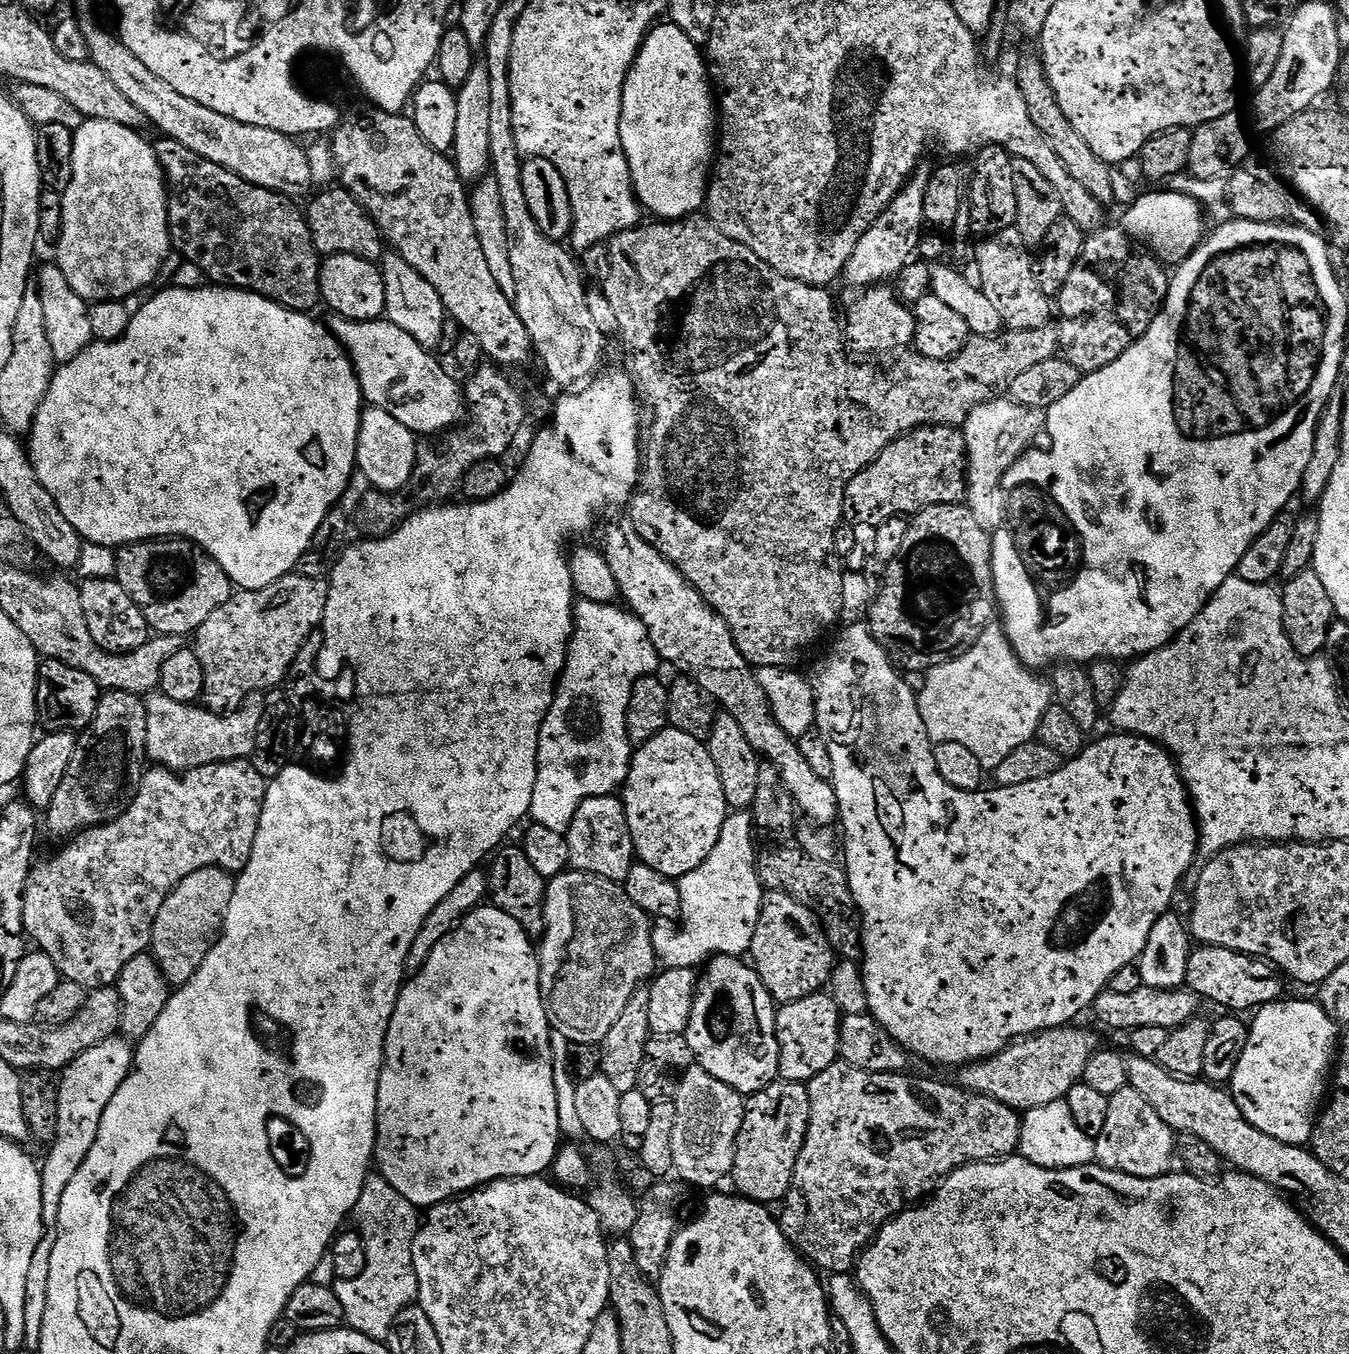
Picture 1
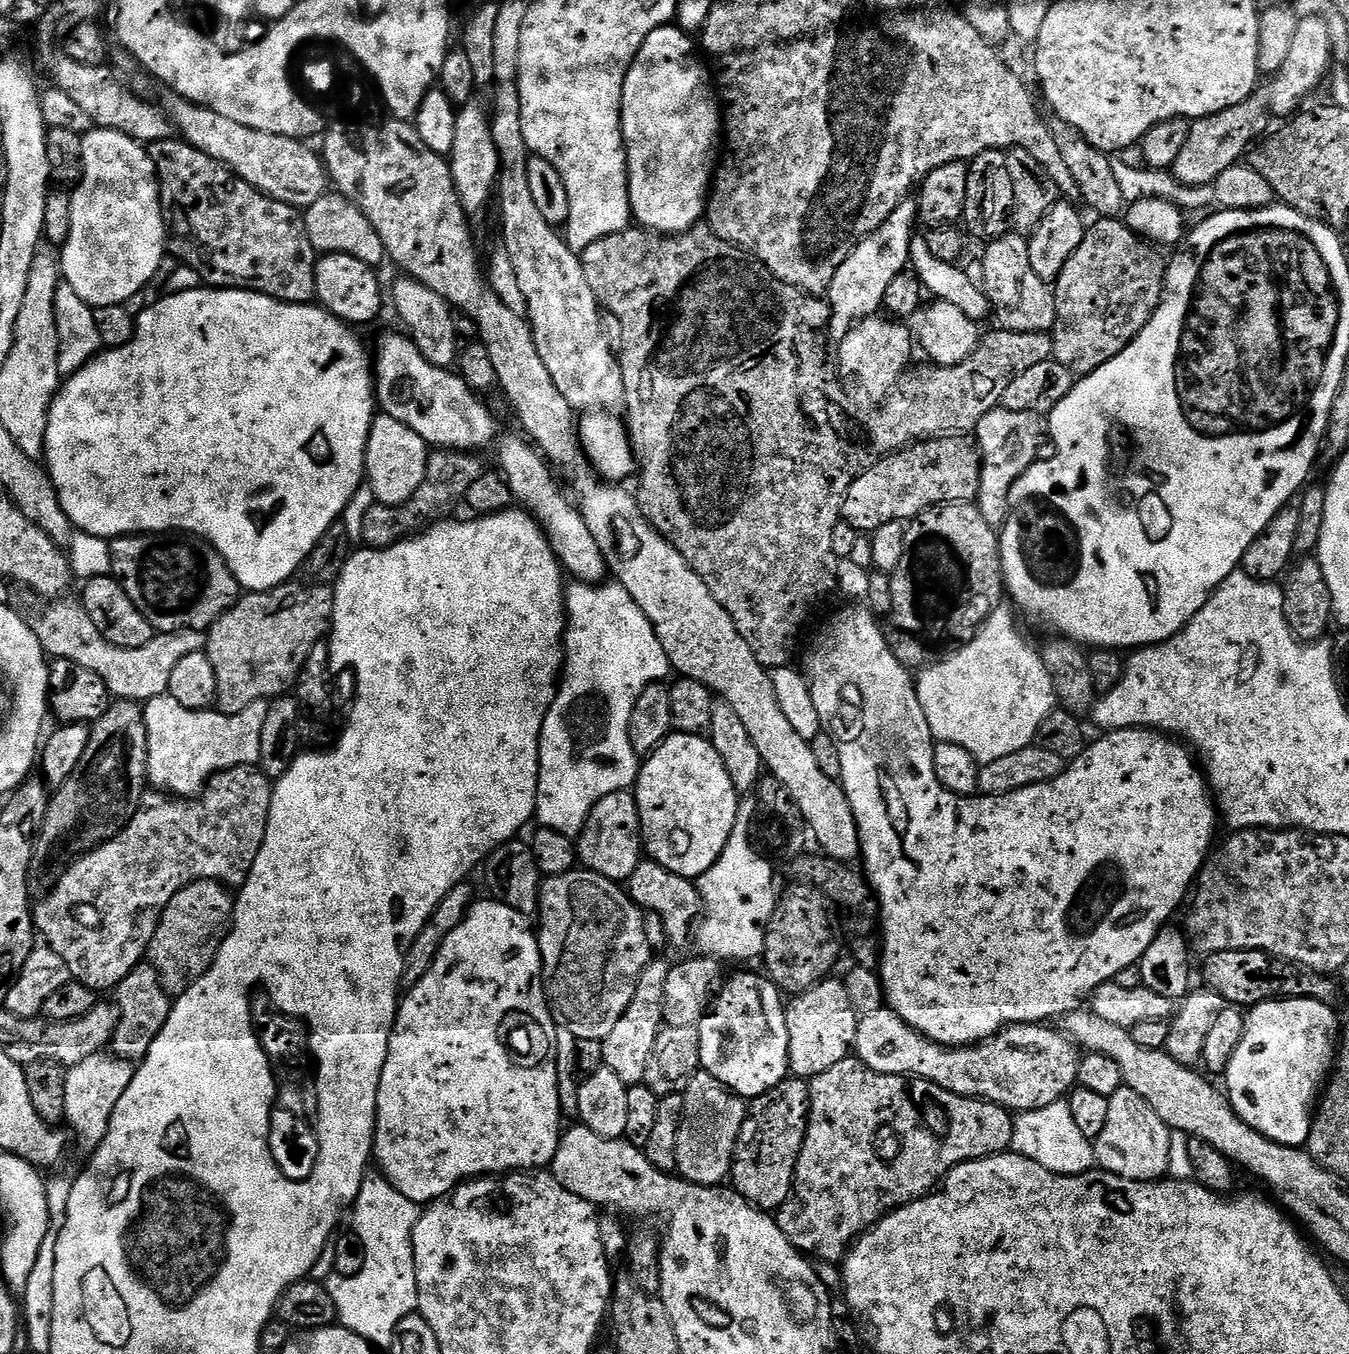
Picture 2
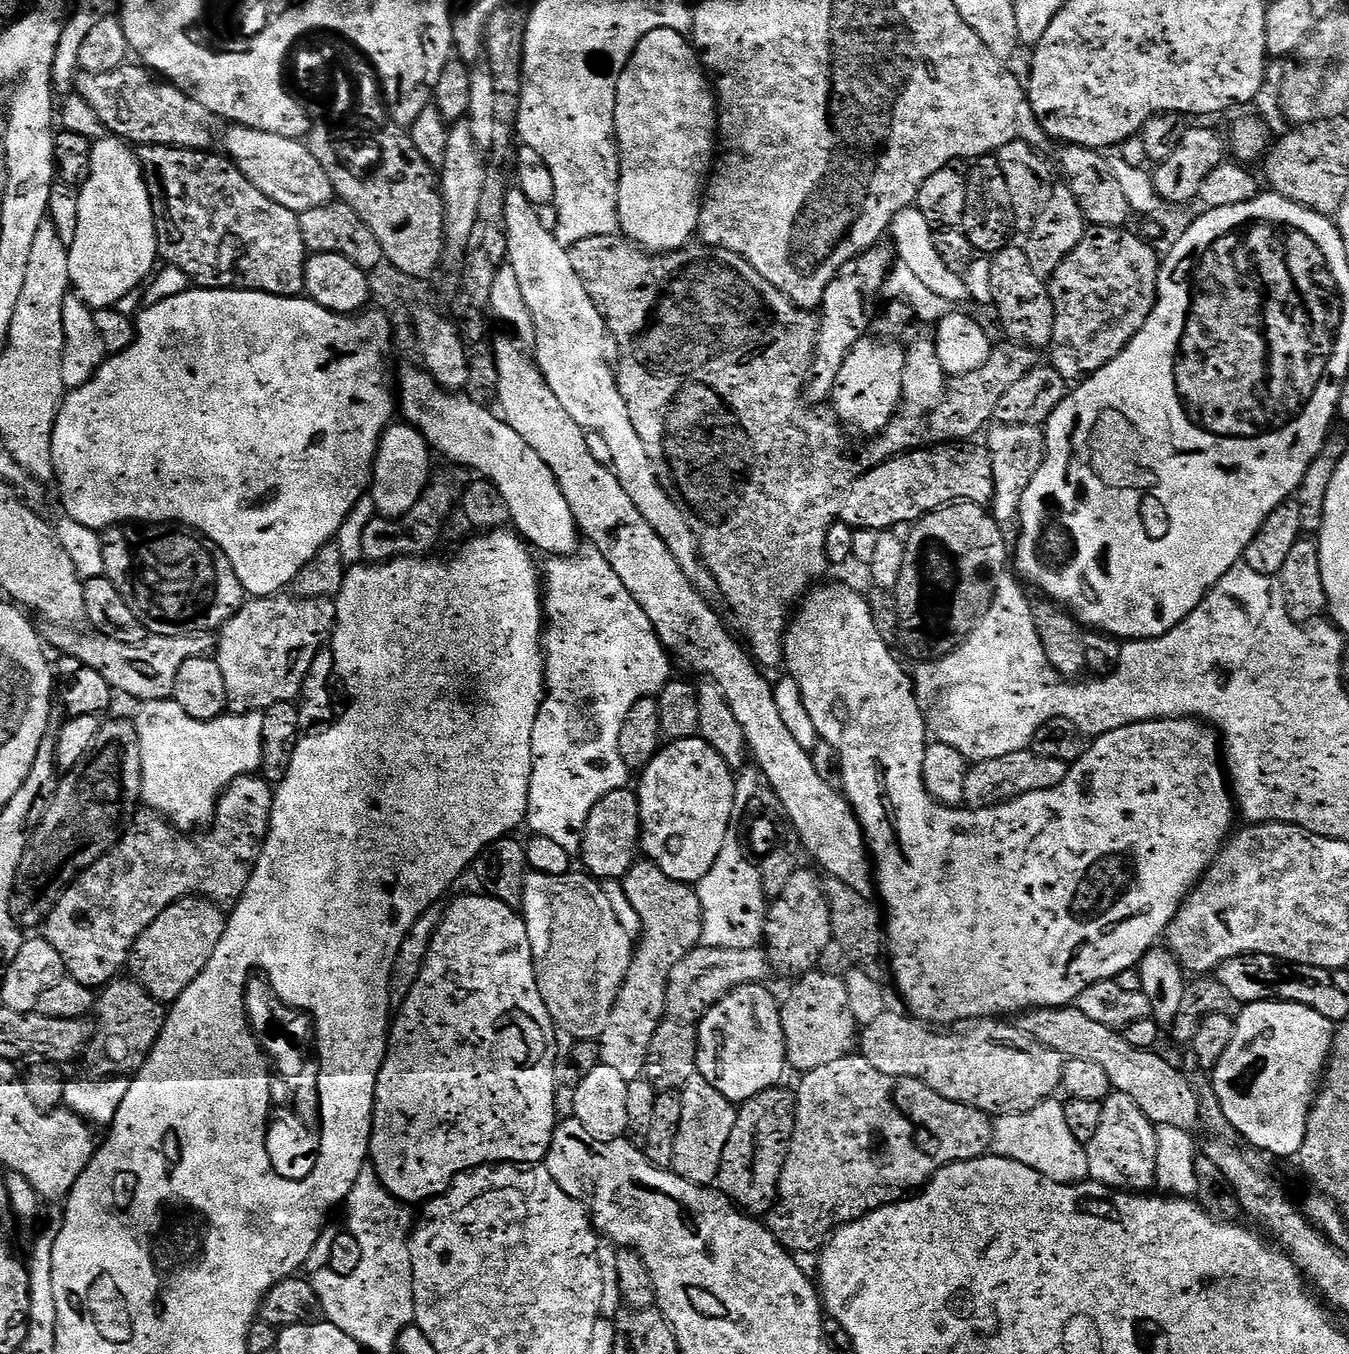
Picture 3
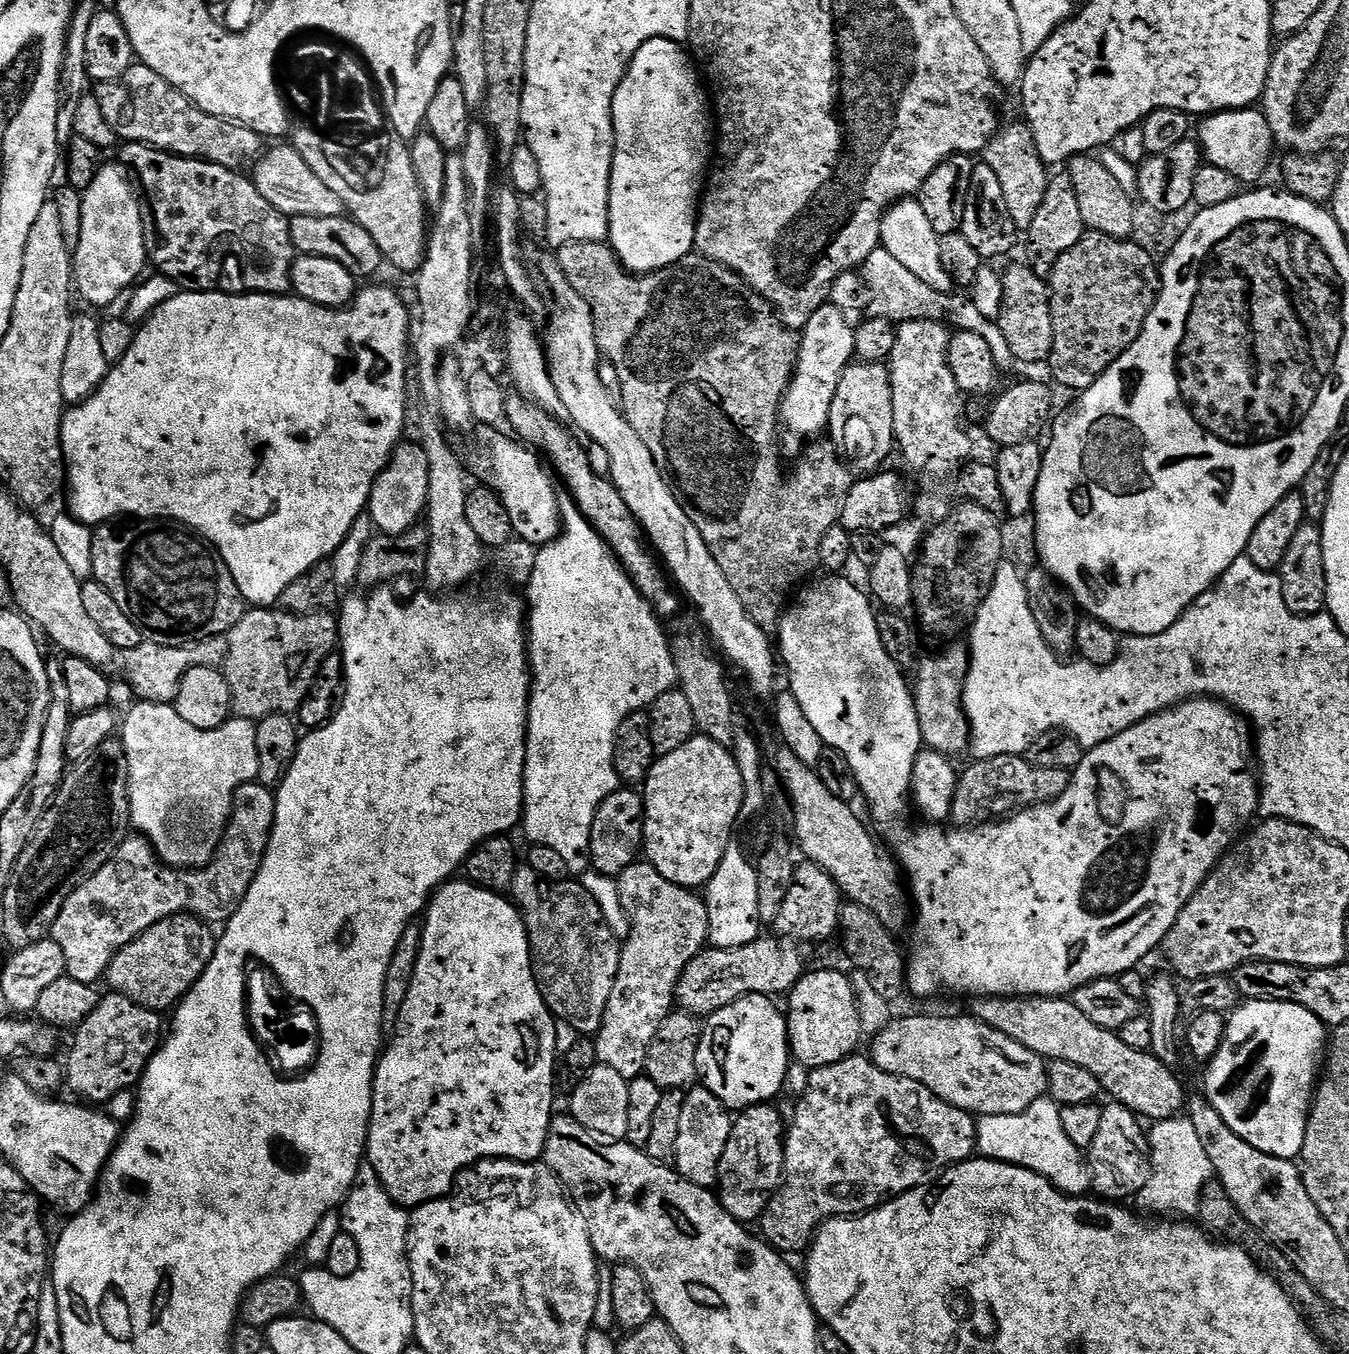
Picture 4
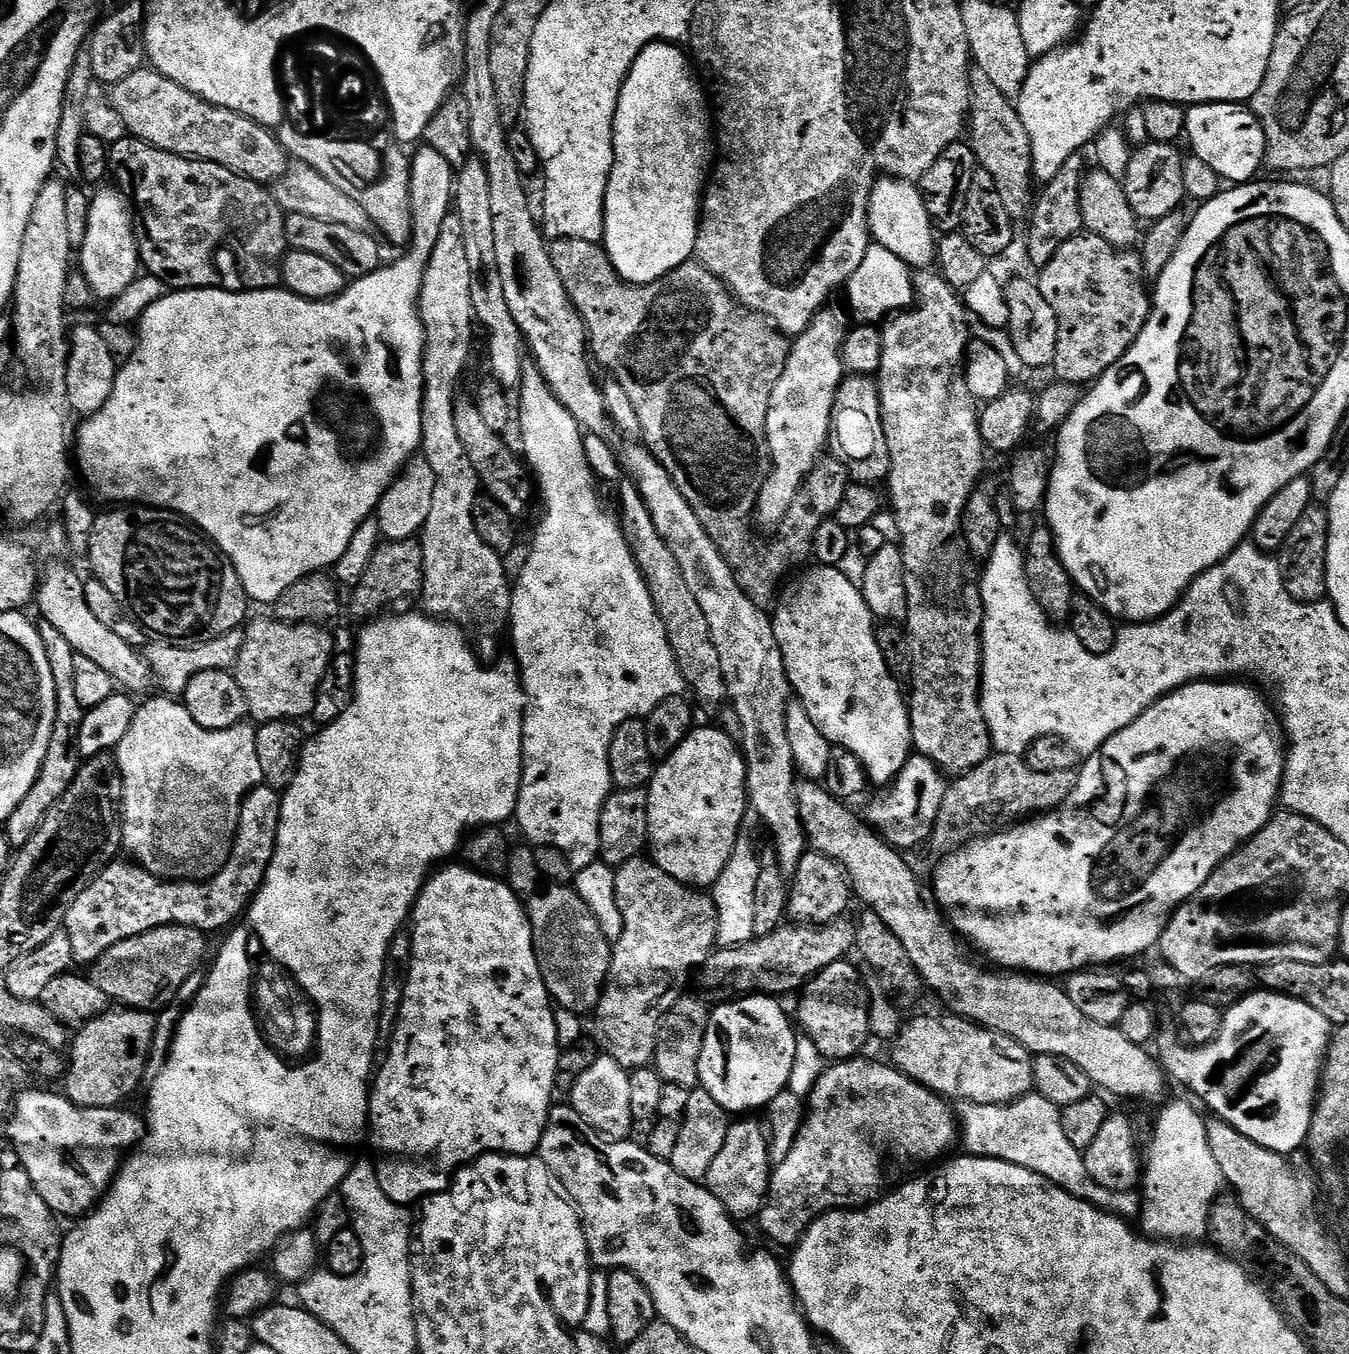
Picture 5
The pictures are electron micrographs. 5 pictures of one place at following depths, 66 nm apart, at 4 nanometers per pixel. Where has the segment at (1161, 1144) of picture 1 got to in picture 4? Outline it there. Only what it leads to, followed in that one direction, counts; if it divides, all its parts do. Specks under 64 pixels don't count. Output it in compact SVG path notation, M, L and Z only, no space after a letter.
M1108 1102L1103 1105L1103 1109L1098 1135L1086 1150L1088 1166L1092 1169L1092 1192L1109 1202L1128 1202L1139 1194L1150 1178L1149 1133L1141 1117L1125 1104Z

